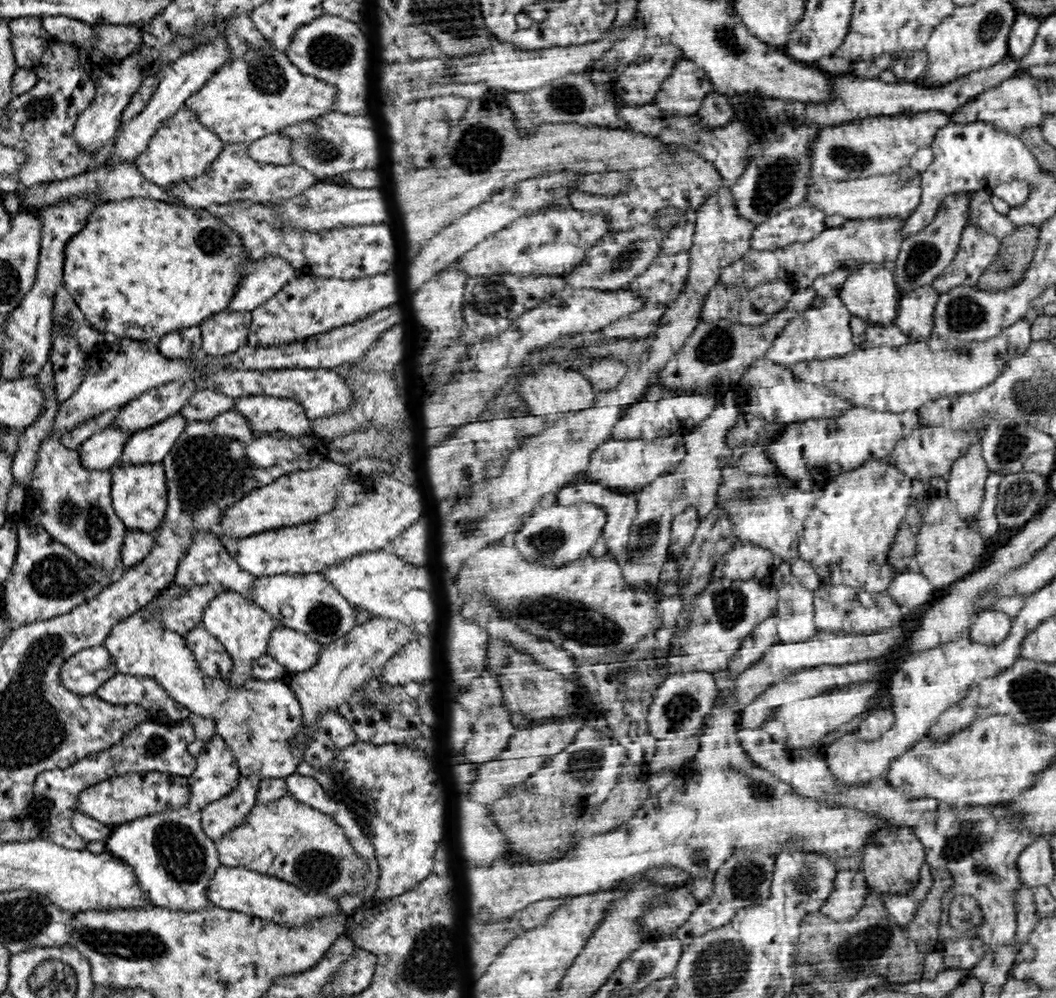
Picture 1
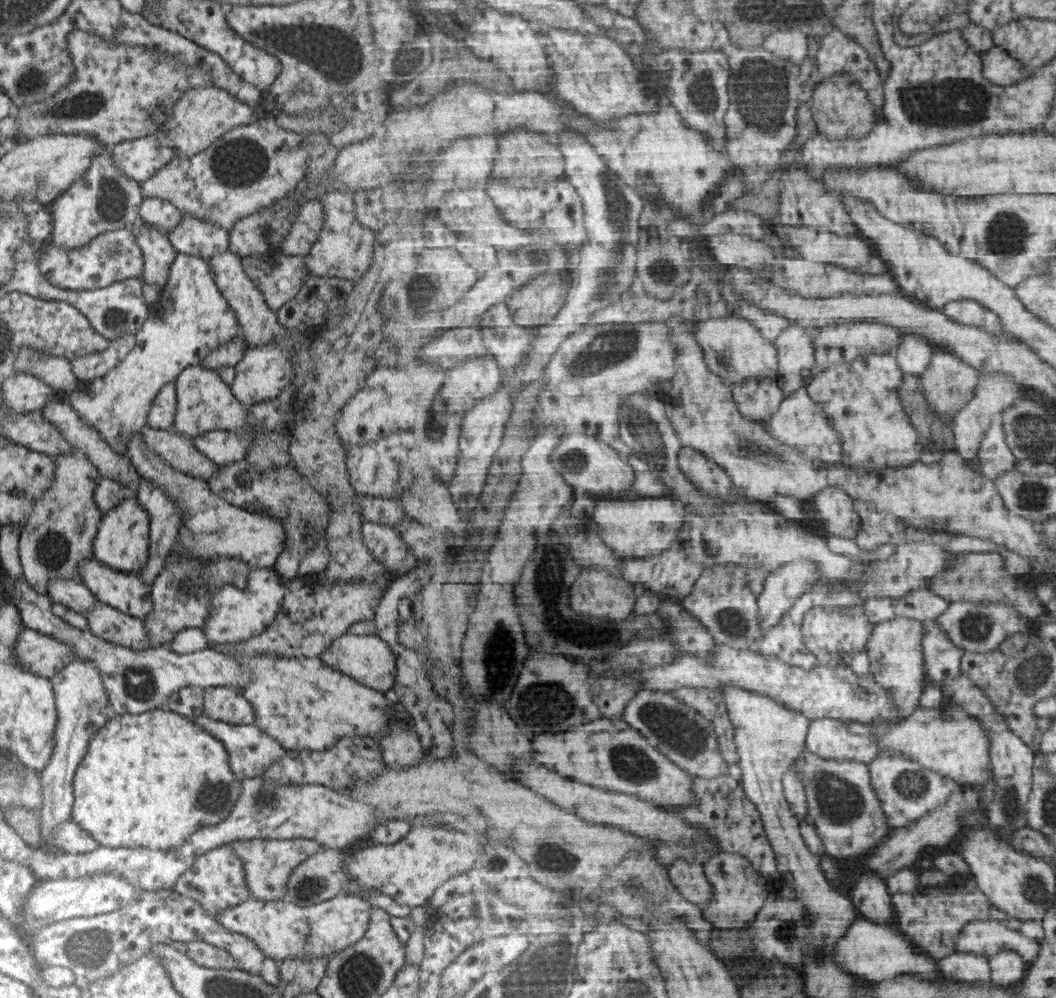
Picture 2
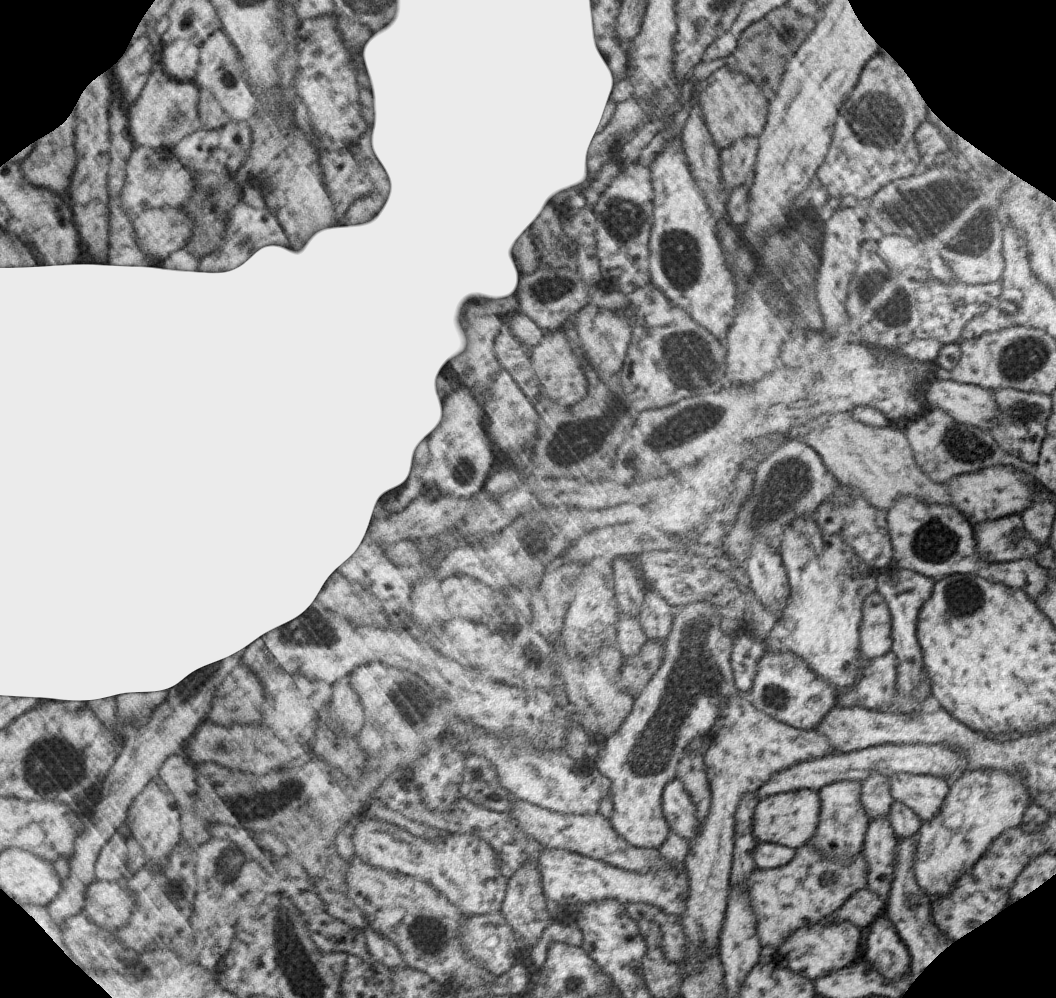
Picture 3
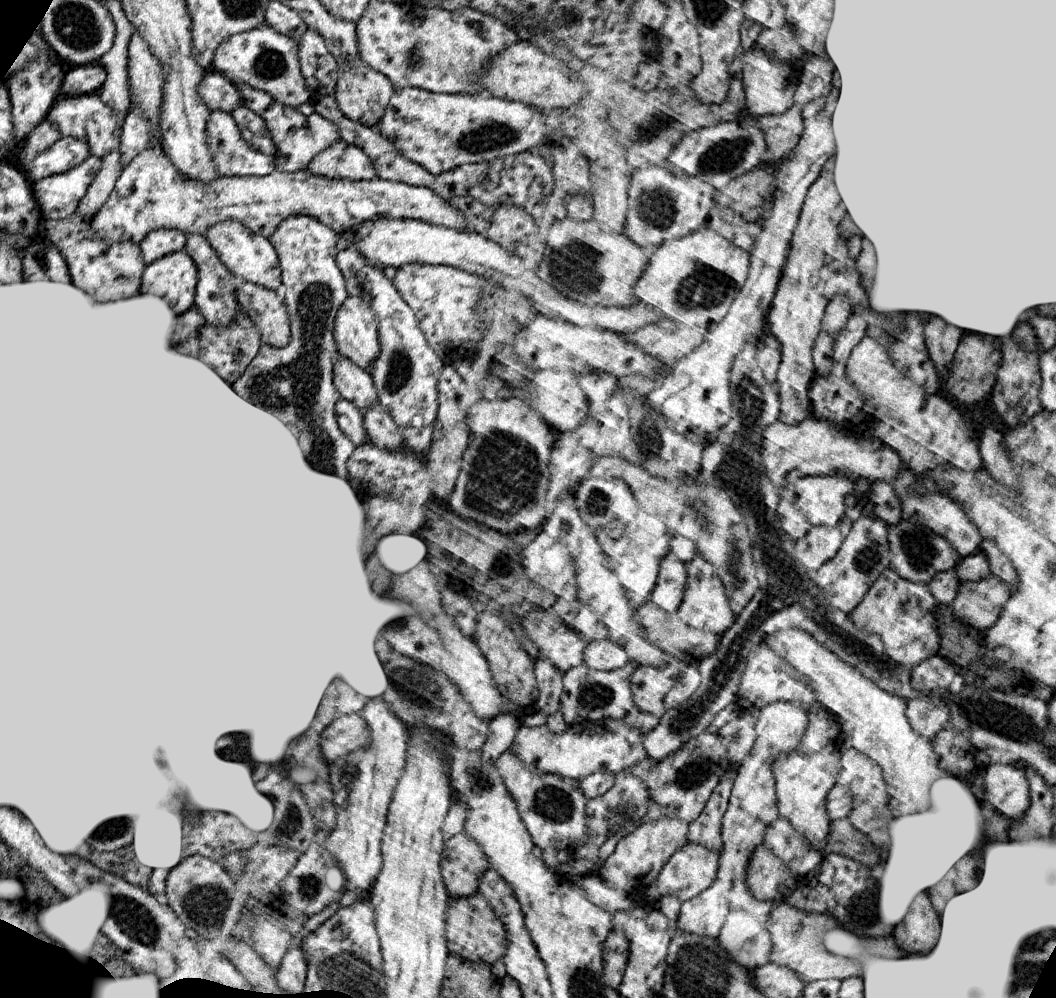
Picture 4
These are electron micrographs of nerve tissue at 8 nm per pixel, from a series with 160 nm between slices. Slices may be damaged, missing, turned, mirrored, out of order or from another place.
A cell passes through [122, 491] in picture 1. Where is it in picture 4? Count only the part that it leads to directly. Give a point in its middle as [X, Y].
[167, 286]

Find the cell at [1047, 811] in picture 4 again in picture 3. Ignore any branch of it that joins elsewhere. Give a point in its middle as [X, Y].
[190, 14]

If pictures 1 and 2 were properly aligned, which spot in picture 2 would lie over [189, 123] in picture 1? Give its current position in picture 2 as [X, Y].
[232, 918]

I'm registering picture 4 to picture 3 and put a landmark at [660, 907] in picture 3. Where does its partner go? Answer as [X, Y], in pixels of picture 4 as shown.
[251, 171]

